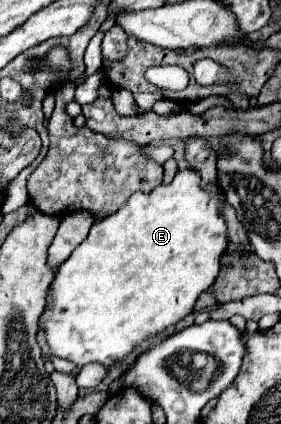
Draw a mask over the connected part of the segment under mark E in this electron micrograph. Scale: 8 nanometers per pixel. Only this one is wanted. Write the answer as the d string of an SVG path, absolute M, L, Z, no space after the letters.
M178 170L170 184L160 184L150 194L134 192L118 212L92 224L88 238L60 264L52 282L54 304L40 318L54 356L68 358L78 368L88 362L112 366L146 336L166 330L194 310L198 296L216 282L220 260L228 248L226 220L220 216L222 188L216 182L202 188L200 182L196 170Z

